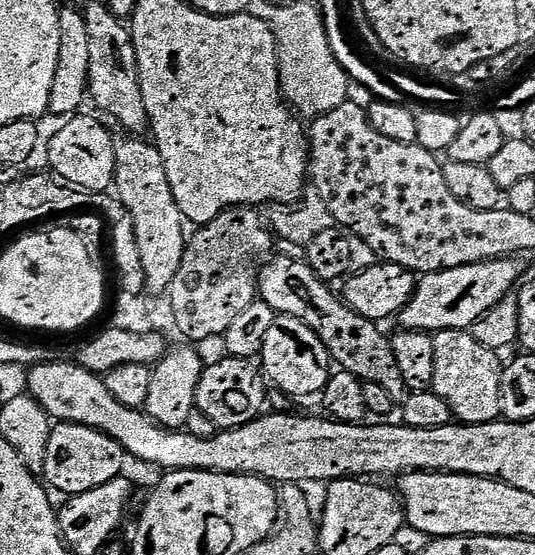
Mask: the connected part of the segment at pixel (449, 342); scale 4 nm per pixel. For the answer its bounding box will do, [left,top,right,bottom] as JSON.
[432,329,501,425]

